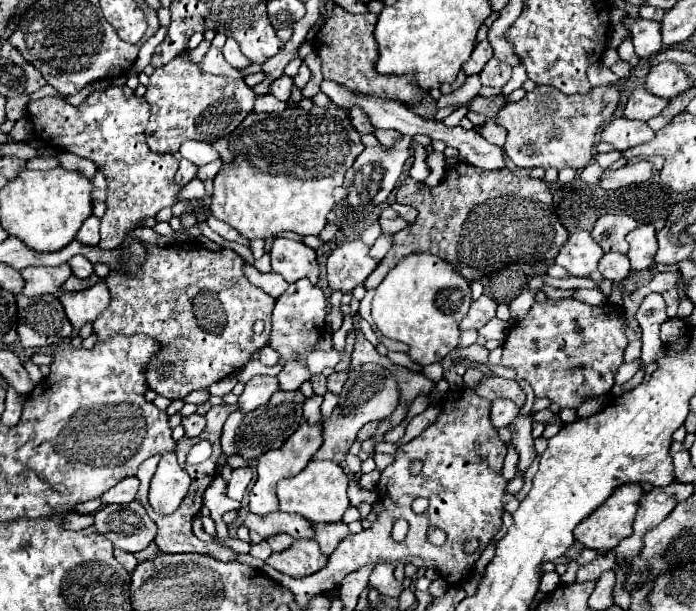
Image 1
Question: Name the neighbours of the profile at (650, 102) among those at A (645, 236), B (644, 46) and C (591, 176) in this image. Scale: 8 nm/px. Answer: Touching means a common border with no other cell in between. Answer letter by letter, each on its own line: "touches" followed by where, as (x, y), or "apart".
A: apart
B: apart
C: apart

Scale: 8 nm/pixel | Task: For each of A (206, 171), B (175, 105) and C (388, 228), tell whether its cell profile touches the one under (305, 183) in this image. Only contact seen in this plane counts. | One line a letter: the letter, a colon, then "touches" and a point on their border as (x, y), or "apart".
A: touches (218, 171)
B: touches (240, 123)
C: apart

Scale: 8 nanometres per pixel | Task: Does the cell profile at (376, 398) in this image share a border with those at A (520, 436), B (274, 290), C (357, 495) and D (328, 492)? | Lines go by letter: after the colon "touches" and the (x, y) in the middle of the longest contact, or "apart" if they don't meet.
A: apart
B: apart
C: apart
D: touches (326, 459)

